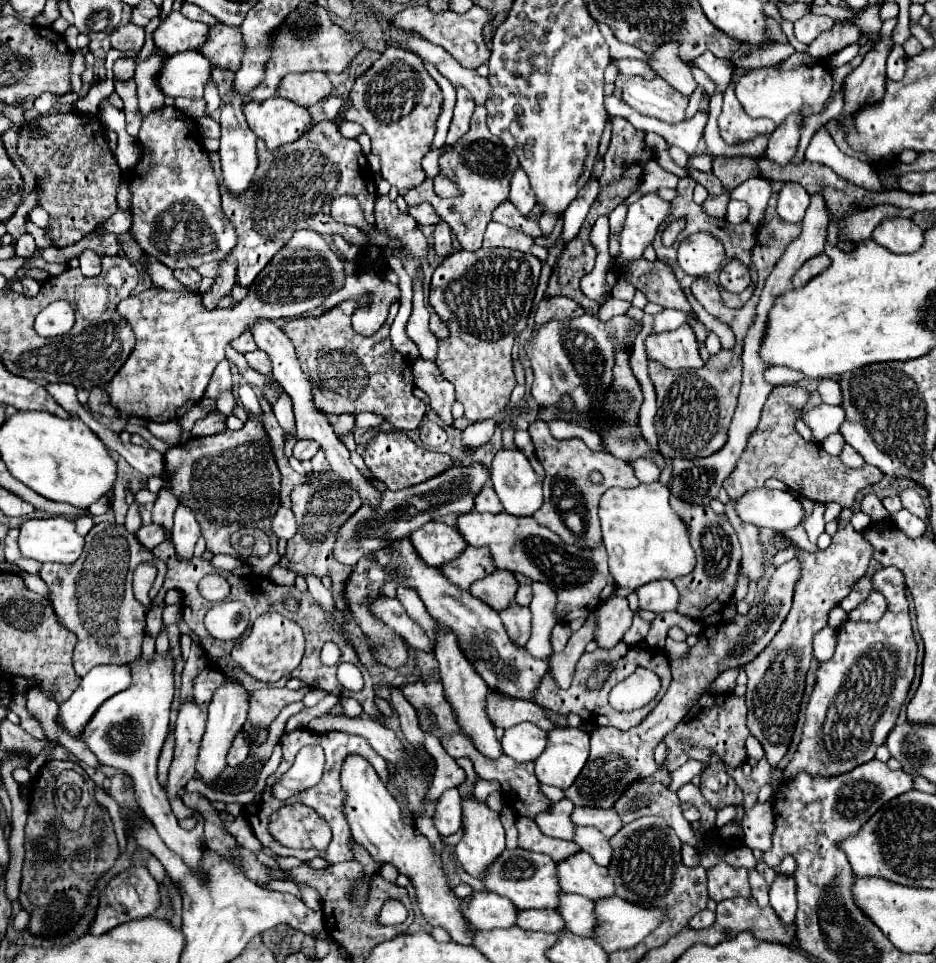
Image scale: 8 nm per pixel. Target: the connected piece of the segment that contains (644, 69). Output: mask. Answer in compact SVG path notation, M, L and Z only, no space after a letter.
M620 59L614 63L620 67L622 75L628 75L628 77L636 75L642 79L654 79L656 77L656 71L646 61L640 61L640 59Z

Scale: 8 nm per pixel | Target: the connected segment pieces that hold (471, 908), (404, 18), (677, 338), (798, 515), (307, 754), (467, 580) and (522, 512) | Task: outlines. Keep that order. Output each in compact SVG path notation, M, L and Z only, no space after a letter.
M472 893L464 917L470 919L476 929L490 931L490 929L508 929L516 925L520 909L510 901L496 893Z
M420 5L420 7L408 7L408 9L400 11L392 21L396 25L404 27L404 29L414 29L416 33L420 33L430 43L444 47L462 67L478 69L490 57L490 49L486 53L486 43L484 43L484 37L482 37L482 27L484 27L486 19L488 19L488 11L484 11L482 7L476 7L476 5L464 15L456 15L452 11L436 15L436 13L428 11L426 5Z
M686 323L676 331L666 331L664 335L648 335L646 353L668 369L704 367L696 337L692 335L692 329Z
M766 487L750 491L736 501L736 511L742 521L772 531L788 531L804 521L804 507L790 491L770 491Z
M304 747L298 755L294 765L274 783L272 795L280 801L316 785L322 777L324 769L324 753L320 747Z
M468 547L458 559L440 567L440 571L444 571L444 577L452 579L456 587L468 591L474 581L494 573L496 565L488 547Z
M516 449L498 451L490 467L490 479L506 513L516 515L516 517L528 517L528 515L534 515L542 507L542 477L534 473L530 461L520 451Z

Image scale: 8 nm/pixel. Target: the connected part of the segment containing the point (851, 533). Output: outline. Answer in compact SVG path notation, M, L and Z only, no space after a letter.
M844 519L838 521L838 531L828 549L806 553L796 547L796 551L796 559L800 561L800 579L794 587L792 609L770 645L744 667L748 675L748 729L762 743L766 759L772 767L782 761L792 743L806 687L806 673L812 661L812 637L828 625L830 609L834 609L848 595L848 591L852 591L854 583L864 577L868 561L872 559L872 545L862 537L862 533L852 529L850 521Z

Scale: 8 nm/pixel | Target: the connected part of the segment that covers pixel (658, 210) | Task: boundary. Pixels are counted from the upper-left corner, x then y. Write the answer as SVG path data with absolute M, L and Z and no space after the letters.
M656 191L642 195L628 207L628 215L620 233L620 263L640 259L644 249L652 245L658 227L670 217L670 201L664 201Z

